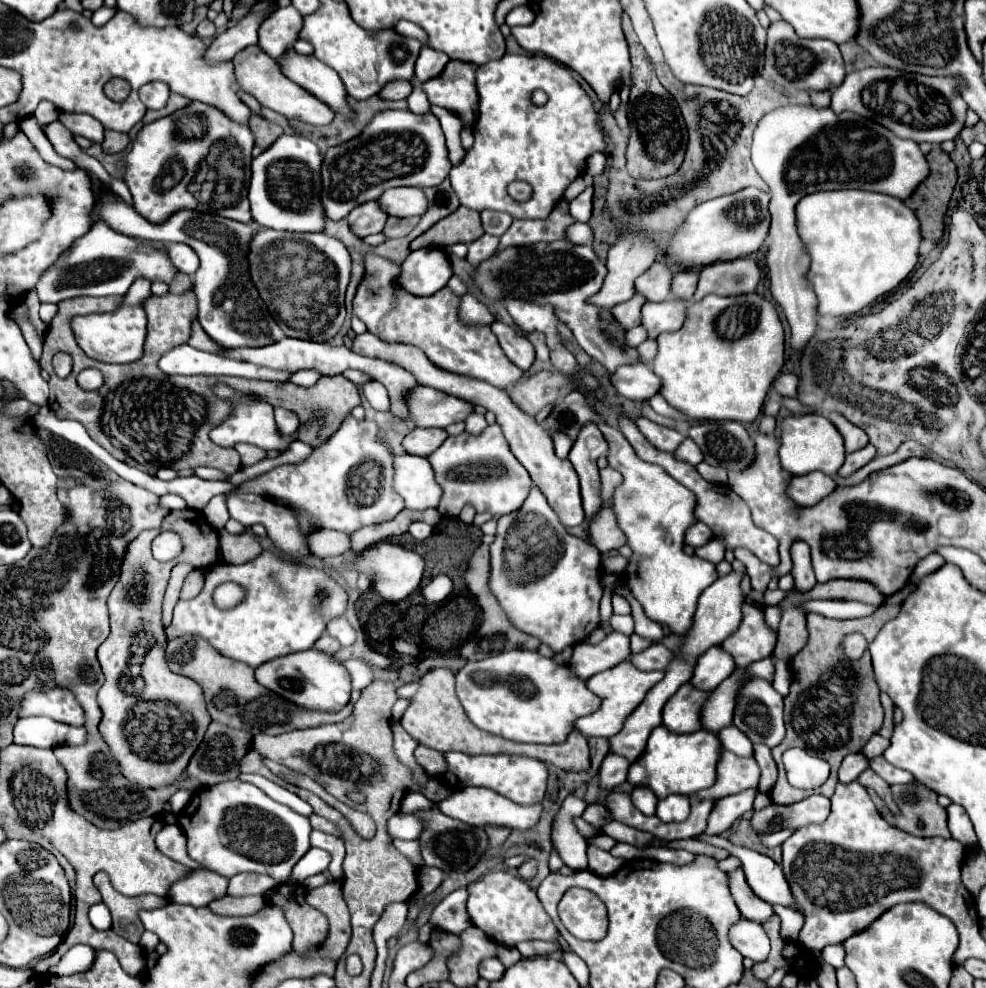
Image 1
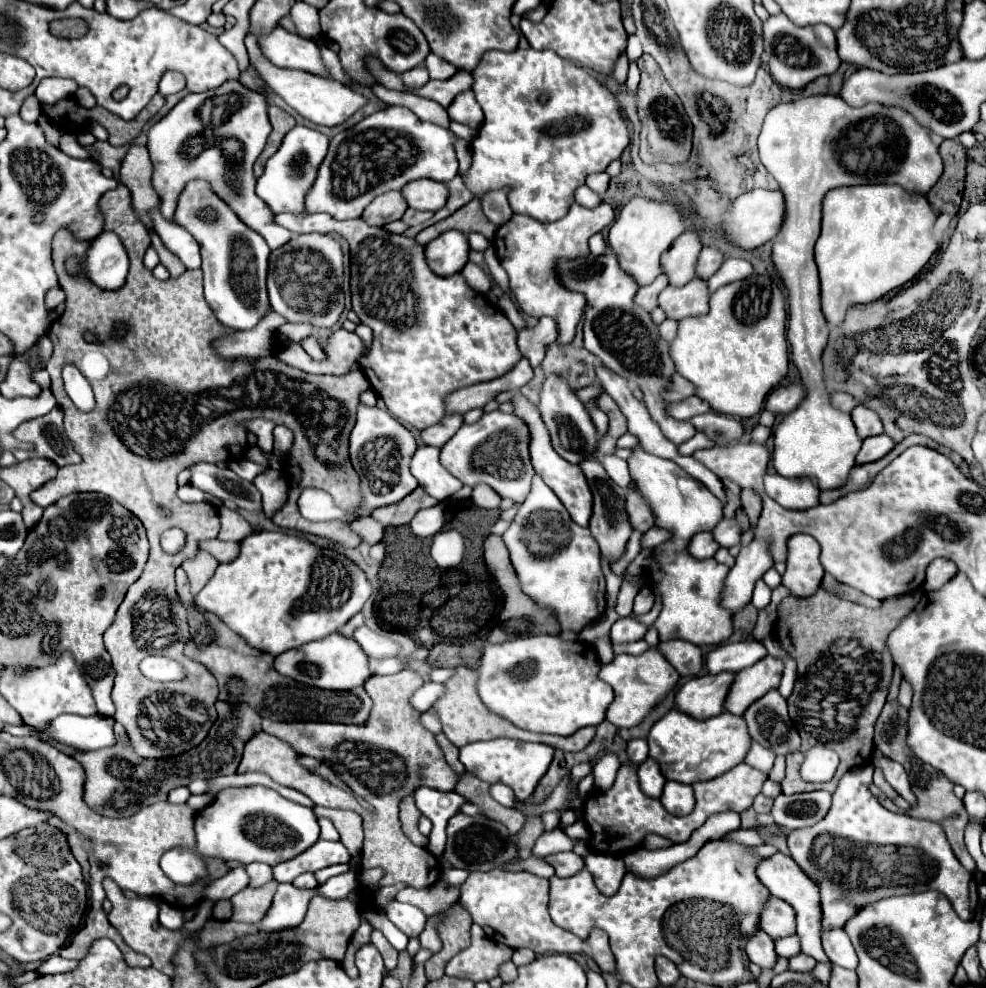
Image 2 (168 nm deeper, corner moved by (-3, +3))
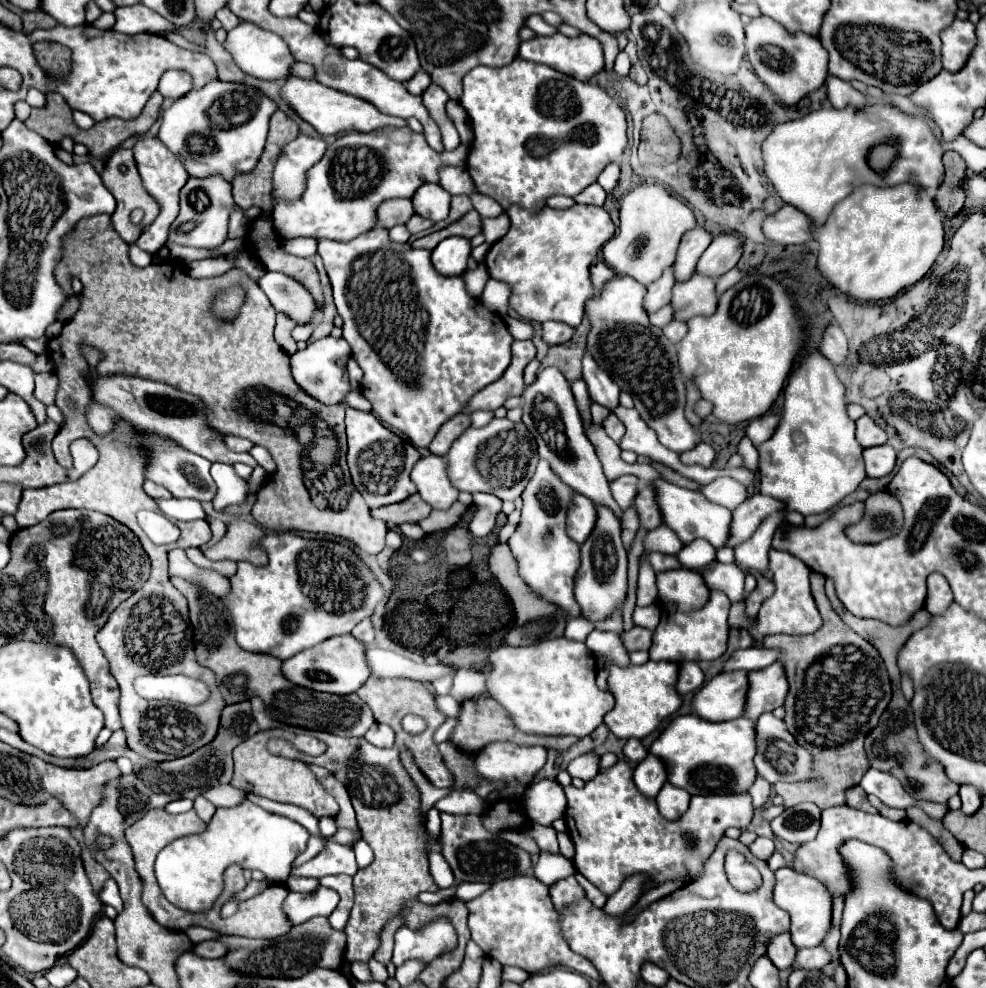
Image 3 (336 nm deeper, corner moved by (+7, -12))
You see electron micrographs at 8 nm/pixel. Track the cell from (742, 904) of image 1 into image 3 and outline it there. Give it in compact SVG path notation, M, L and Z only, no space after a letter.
M788 932L776 936L776 940L772 940L772 942L768 944L768 958L770 958L780 970L792 968L794 958L796 958L796 946L792 944Z

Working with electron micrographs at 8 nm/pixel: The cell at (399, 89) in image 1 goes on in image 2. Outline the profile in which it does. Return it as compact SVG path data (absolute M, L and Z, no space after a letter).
M420 65L420 67L414 67L414 69L406 71L406 73L402 73L400 77L402 77L406 89L420 89L420 87L426 85L428 79L430 79L428 73L426 73L426 69L424 69L422 65Z

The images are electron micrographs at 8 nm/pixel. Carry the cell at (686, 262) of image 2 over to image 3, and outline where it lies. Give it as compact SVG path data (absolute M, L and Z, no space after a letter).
M696 226L694 230L688 230L684 234L678 254L676 254L676 262L674 262L676 282L688 280L688 276L692 276L692 272L696 270L698 258L710 246L710 242L712 242L712 234L710 234L710 230L706 230L702 226Z

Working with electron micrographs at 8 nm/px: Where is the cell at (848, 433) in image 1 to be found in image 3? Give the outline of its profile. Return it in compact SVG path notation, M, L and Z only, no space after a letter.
M862 416L860 420L856 420L856 438L862 448L880 446L888 440L886 432L876 422L872 422L868 416Z

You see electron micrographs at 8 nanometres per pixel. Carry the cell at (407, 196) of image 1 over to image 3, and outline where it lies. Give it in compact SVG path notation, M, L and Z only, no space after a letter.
M424 184L420 190L416 190L412 204L416 214L438 222L448 216L450 200L452 200L452 194L448 194L440 184Z

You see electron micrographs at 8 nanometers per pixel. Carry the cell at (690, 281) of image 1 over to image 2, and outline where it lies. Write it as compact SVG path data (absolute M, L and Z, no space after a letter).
M704 247L700 251L700 257L698 257L698 263L696 263L696 277L698 279L710 279L710 275L714 275L718 271L718 265L722 265L724 261L724 255L714 249L714 247Z

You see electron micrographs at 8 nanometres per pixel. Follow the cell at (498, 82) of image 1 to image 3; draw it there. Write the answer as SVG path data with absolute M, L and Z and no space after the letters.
M522 58L502 68L476 66L470 70L464 76L464 94L458 102L464 106L474 132L466 168L478 192L500 202L504 210L512 204L520 204L536 212L550 196L580 194L586 186L596 182L598 172L622 156L628 144L626 114L606 90Z

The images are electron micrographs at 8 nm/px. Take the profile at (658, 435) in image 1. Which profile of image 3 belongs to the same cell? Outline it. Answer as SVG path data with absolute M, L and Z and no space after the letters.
M616 276L616 280L610 280L604 286L604 292L586 304L586 314L592 324L586 348L598 364L612 374L620 390L628 388L634 398L634 408L658 434L658 440L680 454L684 450L692 450L700 438L684 416L686 388L678 366L676 344L664 336L662 328L650 324L644 310L644 296L646 286L630 276Z

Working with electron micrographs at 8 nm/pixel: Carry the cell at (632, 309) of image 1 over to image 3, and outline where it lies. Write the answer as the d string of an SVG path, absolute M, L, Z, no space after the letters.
M668 266L668 268L664 270L664 274L648 286L648 296L646 296L648 314L656 312L658 308L666 306L666 304L672 300L672 286L674 286L674 284L676 284L674 272L672 272L672 266Z

